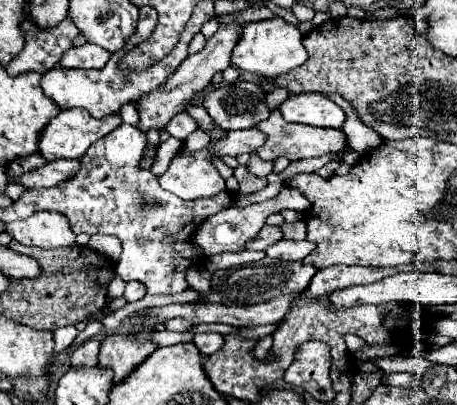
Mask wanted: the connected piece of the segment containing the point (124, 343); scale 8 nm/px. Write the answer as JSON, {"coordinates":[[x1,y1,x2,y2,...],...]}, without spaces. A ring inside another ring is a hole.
{"coordinates":[[136,327,138,339,126,339,122,335,110,335,102,341,98,353,98,367,114,371,114,383,122,383,148,355,156,351,156,345,148,341,154,327]]}

